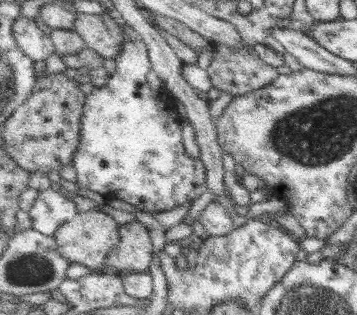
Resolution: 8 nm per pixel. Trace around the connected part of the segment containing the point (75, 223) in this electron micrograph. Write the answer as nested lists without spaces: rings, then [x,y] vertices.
[[[99,210],[81,212],[78,218],[66,223],[54,237],[61,245],[62,255],[70,263],[81,264],[93,272],[104,272],[108,268],[110,253],[122,242],[121,225],[112,215]]]

